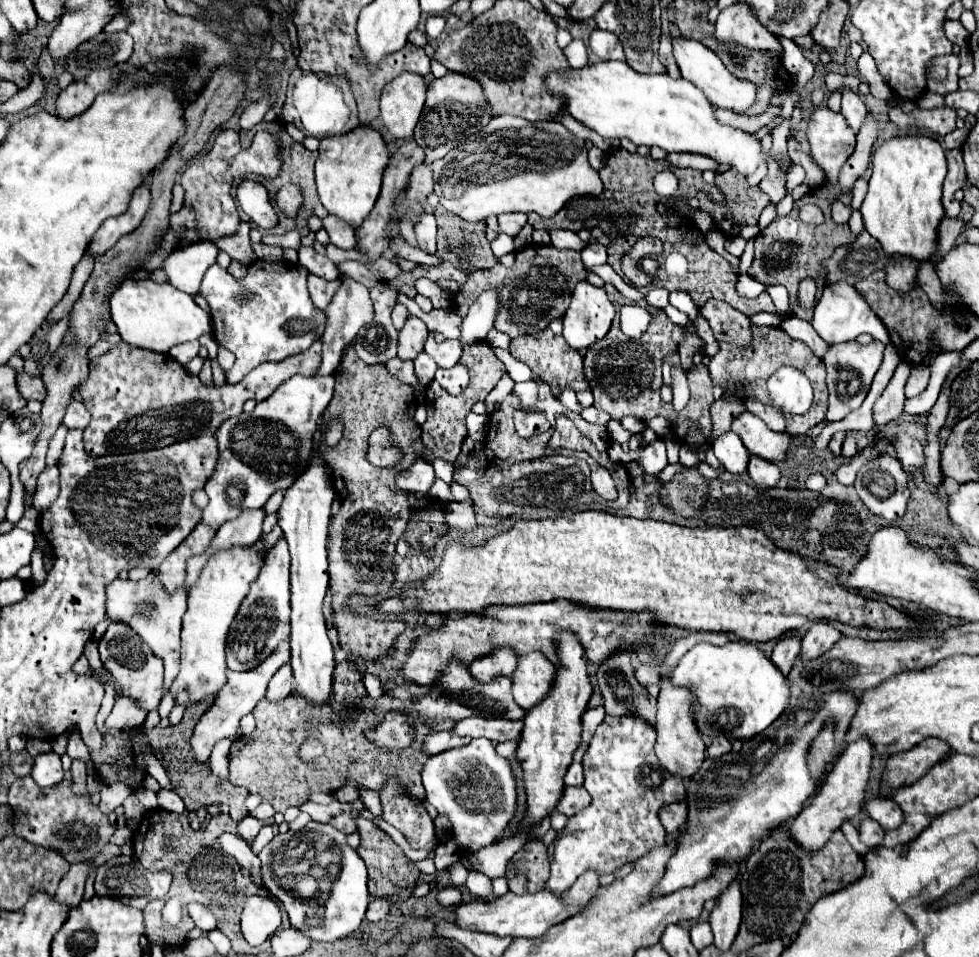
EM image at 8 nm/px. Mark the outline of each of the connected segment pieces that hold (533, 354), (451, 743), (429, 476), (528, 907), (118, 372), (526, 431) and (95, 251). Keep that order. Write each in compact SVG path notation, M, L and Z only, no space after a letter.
M542 329L532 335L522 335L518 339L512 339L508 345L508 351L514 359L526 363L534 371L534 375L546 381L552 387L554 397L558 397L566 389L572 389L576 393L588 389L586 377L582 373L582 355L576 349L572 349L562 335L554 335L550 329Z
M438 731L430 737L426 737L424 741L424 749L428 751L428 755L438 755L446 749L454 749L454 747L462 747L470 743L470 737L460 737L454 731Z
M418 459L408 471L398 475L398 487L408 489L412 493L428 493L436 481L436 473L430 463Z
M548 889L538 891L534 895L516 895L506 893L502 897L494 897L490 901L474 899L468 903L460 903L454 911L456 925L470 931L492 933L498 937L542 937L552 925L566 921L568 917L582 911L582 907L568 907L562 903L562 897L552 895Z
M318 341L290 359L262 363L262 367L256 367L236 385L224 383L222 387L206 387L198 377L186 373L178 361L170 359L170 355L138 351L136 347L128 347L128 343L118 343L108 353L90 361L90 375L86 383L80 385L84 407L92 415L84 429L84 449L92 457L122 455L168 447L182 439L214 433L220 423L242 413L244 401L264 401L290 377L312 375L320 359L322 347Z
M517 410L514 413L514 424L517 433L523 438L530 438L537 433L550 429L550 423L540 412Z
M138 187L134 191L134 197L130 201L128 211L124 215L118 215L118 217L112 217L112 219L104 221L98 227L98 231L94 233L94 237L92 237L90 245L88 245L88 253L94 259L104 255L110 247L116 245L116 241L122 235L134 231L142 223L146 211L148 211L148 205L150 205L150 191L146 187Z

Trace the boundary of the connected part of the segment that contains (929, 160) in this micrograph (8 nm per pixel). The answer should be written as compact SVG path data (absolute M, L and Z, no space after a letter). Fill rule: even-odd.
M898 137L890 139L888 143L882 143L874 155L872 155L872 177L870 177L870 189L868 195L860 207L864 229L878 239L882 245L886 257L890 263L886 263L886 283L894 291L908 293L916 283L916 271L922 261L930 261L936 257L936 245L938 245L938 225L944 219L944 207L942 207L942 183L946 177L946 157L944 149L938 141L928 137ZM892 255L902 255L900 261L896 261Z

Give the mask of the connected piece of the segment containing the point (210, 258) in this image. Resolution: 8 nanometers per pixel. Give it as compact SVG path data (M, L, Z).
M198 241L178 251L164 261L164 271L170 277L170 283L182 289L188 295L196 295L200 291L200 283L210 265L216 263L220 249L214 241Z

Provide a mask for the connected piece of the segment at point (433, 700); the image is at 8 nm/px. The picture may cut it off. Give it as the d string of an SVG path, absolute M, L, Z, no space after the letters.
M450 663L450 667L438 677L438 687L422 697L414 697L412 709L416 709L422 717L430 721L442 721L442 719L466 719L472 715L482 717L502 717L502 719L524 719L524 709L516 705L512 699L512 681L510 677L502 677L490 685L478 685L474 679L470 679L468 667L462 667L458 663Z

